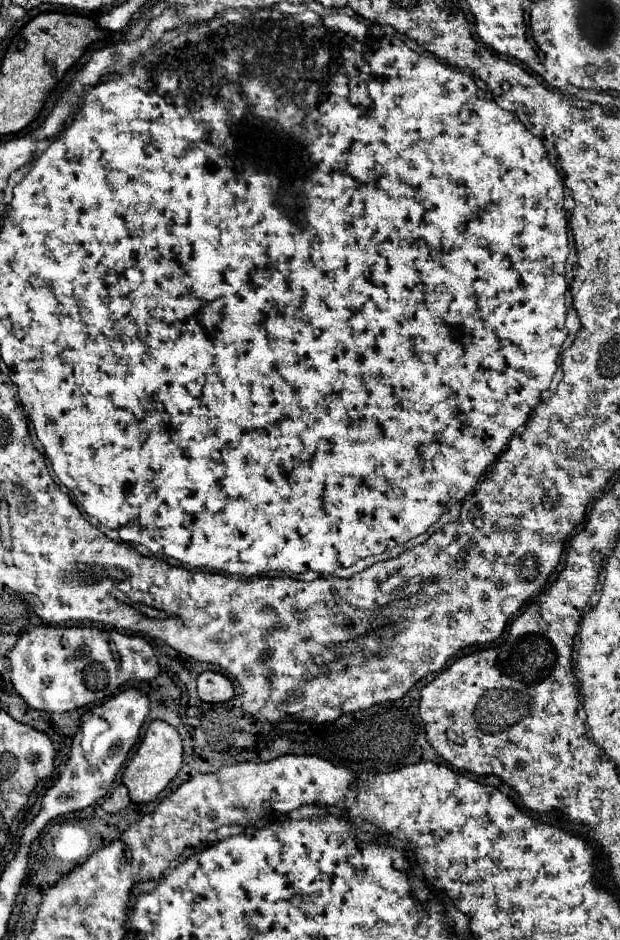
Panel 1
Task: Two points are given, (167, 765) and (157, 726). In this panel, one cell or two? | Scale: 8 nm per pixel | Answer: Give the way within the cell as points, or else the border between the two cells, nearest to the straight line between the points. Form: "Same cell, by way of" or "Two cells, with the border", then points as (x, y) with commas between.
Same cell, by way of (160, 746)

